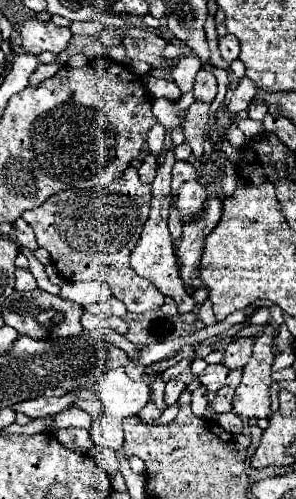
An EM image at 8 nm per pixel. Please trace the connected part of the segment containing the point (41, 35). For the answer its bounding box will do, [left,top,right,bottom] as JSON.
[20,21,72,54]

